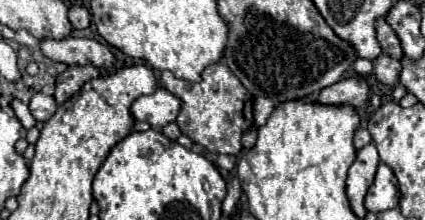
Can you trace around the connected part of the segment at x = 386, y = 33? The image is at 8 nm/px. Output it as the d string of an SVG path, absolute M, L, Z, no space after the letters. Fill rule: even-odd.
M383 18L377 20L377 40L385 54L389 54L391 58L397 58L397 60L403 58L403 48L401 48L399 36L393 32L393 28Z

